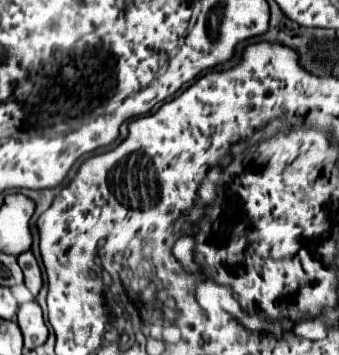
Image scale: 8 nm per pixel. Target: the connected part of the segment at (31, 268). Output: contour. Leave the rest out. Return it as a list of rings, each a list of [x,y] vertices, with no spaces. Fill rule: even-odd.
[[[29,250],[29,252],[23,252],[23,254],[19,256],[19,266],[21,266],[23,274],[25,274],[25,286],[29,288],[29,292],[31,292],[33,296],[37,296],[39,290],[41,290],[43,280],[41,280],[39,264],[37,264],[37,260],[35,260],[35,256],[33,256],[31,250]]]

